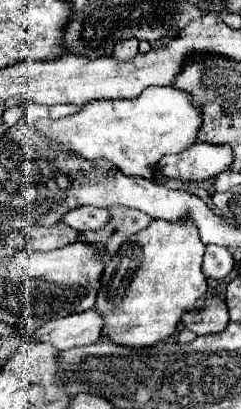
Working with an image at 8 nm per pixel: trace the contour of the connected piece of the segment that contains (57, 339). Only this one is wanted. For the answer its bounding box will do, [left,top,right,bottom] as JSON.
[33,309,103,351]

